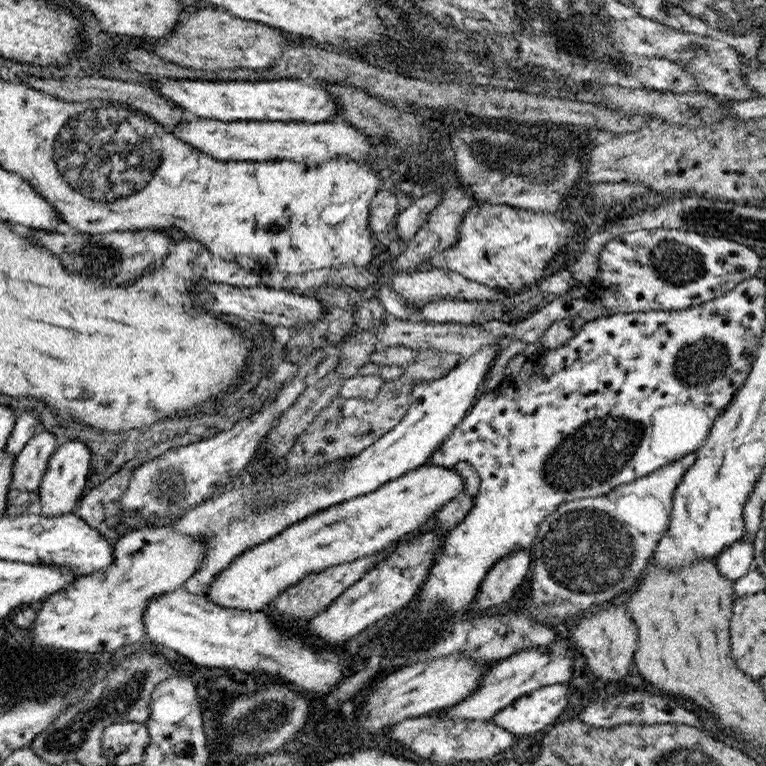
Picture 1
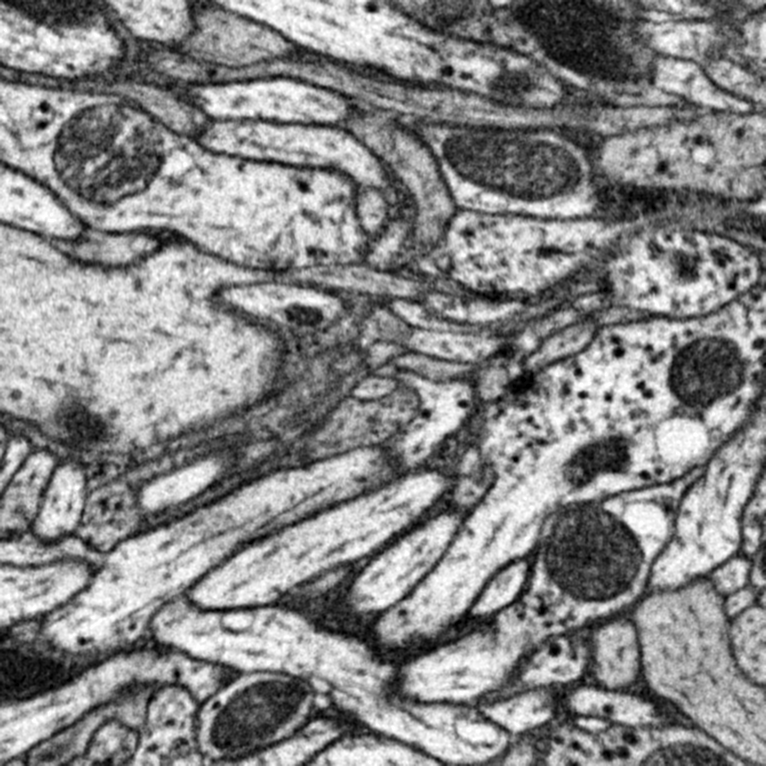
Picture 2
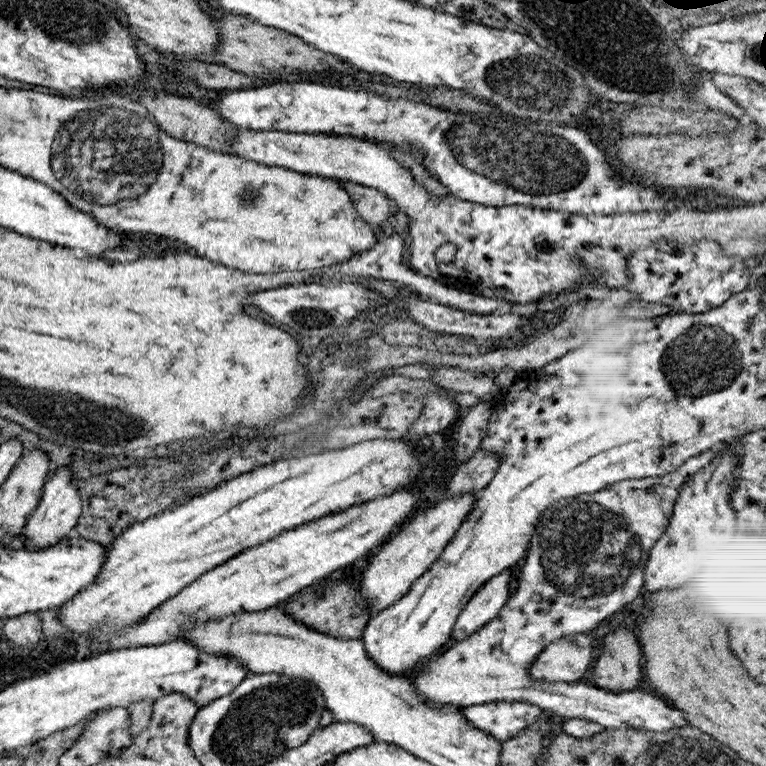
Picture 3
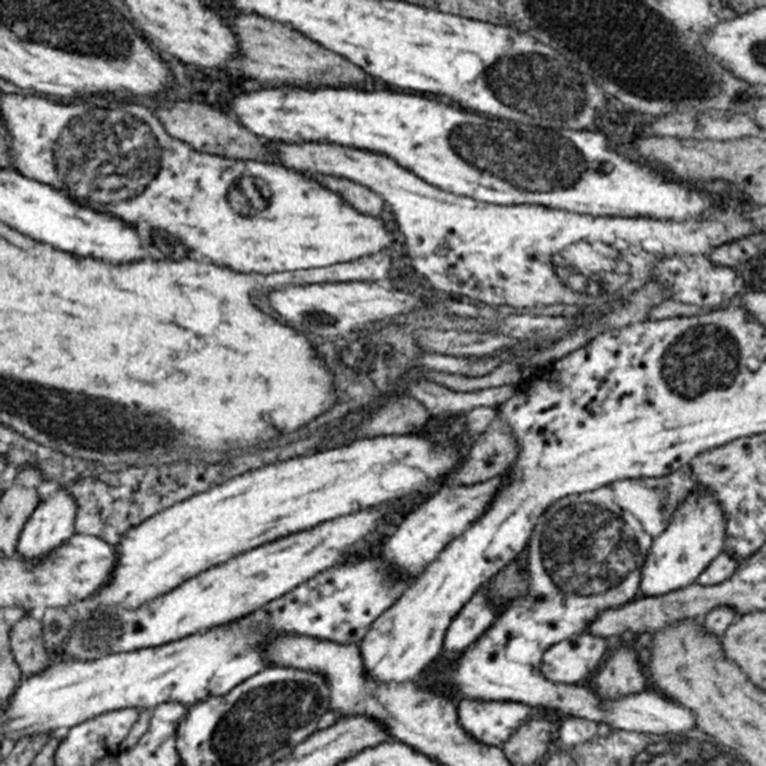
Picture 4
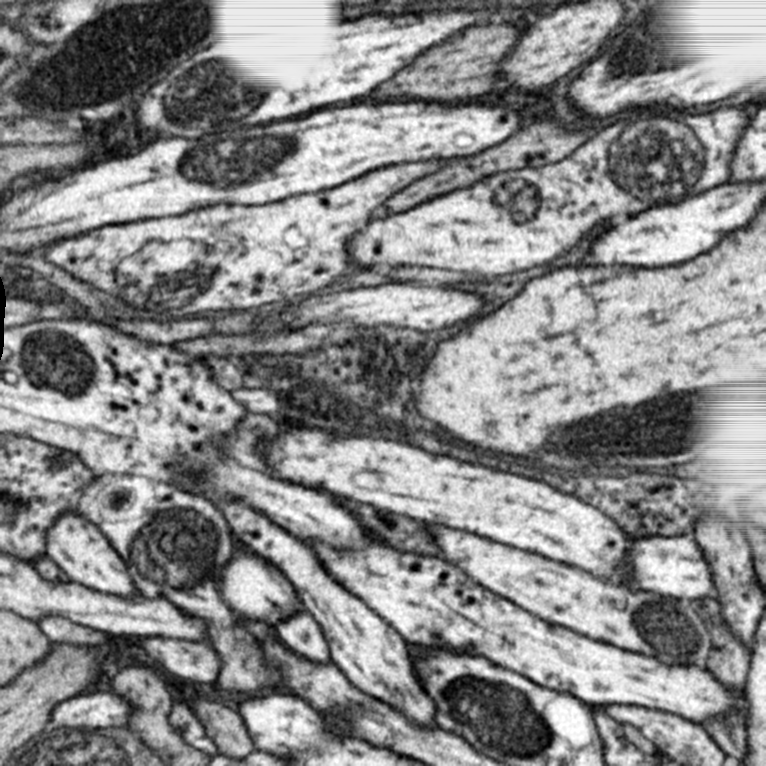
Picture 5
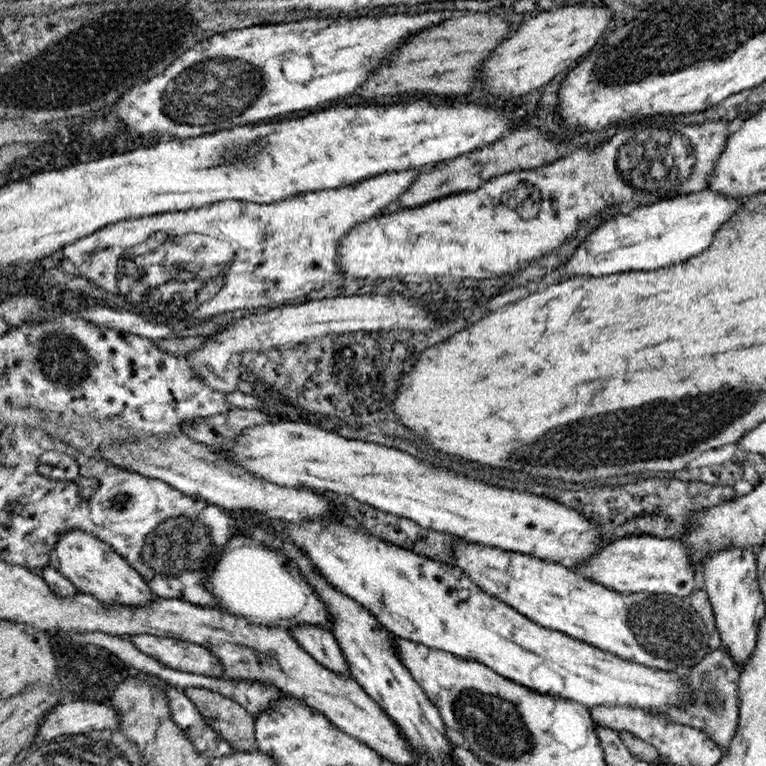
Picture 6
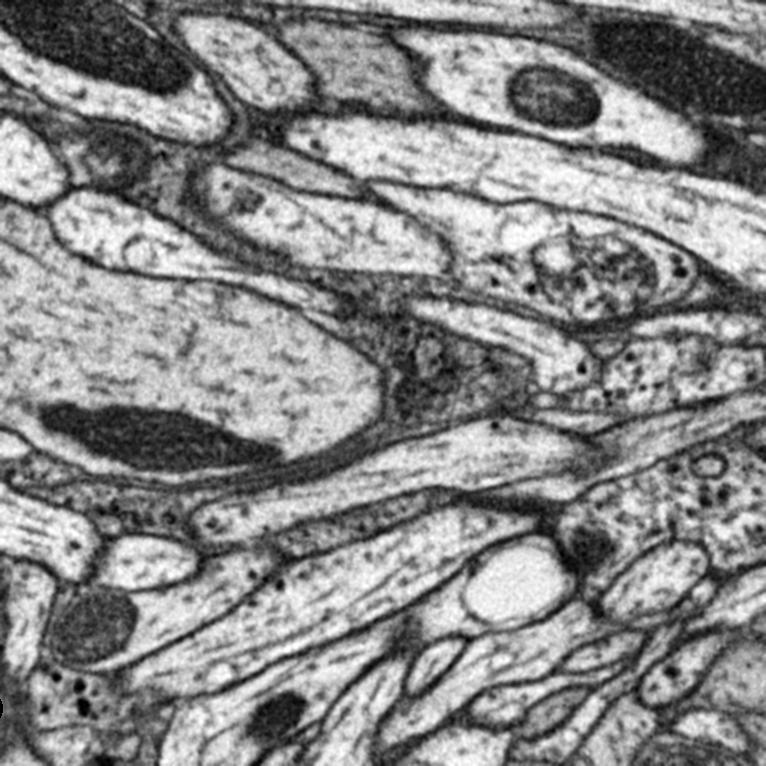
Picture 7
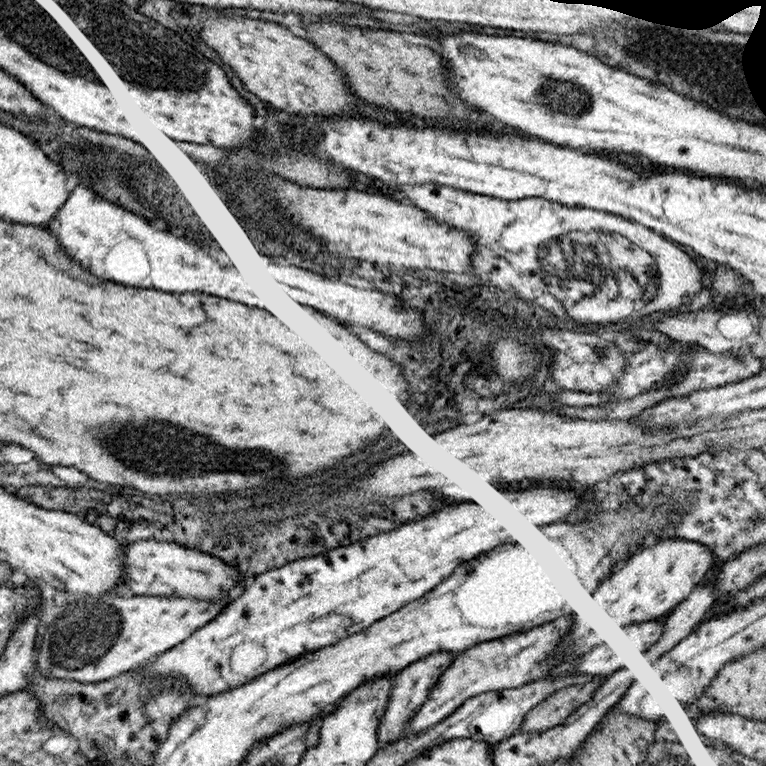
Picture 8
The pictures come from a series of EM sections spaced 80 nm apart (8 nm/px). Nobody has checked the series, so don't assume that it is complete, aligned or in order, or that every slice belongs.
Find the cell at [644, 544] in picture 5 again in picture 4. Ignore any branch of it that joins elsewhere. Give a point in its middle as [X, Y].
[66, 576]

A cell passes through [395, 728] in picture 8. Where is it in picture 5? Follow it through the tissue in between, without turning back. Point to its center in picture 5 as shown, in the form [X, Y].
[302, 633]

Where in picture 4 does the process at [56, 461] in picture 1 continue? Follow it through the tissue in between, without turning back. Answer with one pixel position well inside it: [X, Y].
[53, 522]

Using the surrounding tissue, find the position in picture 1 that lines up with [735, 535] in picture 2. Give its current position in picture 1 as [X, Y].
[734, 522]

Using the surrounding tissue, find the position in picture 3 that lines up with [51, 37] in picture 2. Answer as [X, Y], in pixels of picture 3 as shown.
[43, 39]

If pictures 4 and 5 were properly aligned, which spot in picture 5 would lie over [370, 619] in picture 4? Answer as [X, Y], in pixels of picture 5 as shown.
[395, 618]

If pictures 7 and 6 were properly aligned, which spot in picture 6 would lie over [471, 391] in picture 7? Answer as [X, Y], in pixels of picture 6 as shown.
[297, 394]

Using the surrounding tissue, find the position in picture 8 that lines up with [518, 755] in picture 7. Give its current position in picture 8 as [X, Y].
[511, 761]

